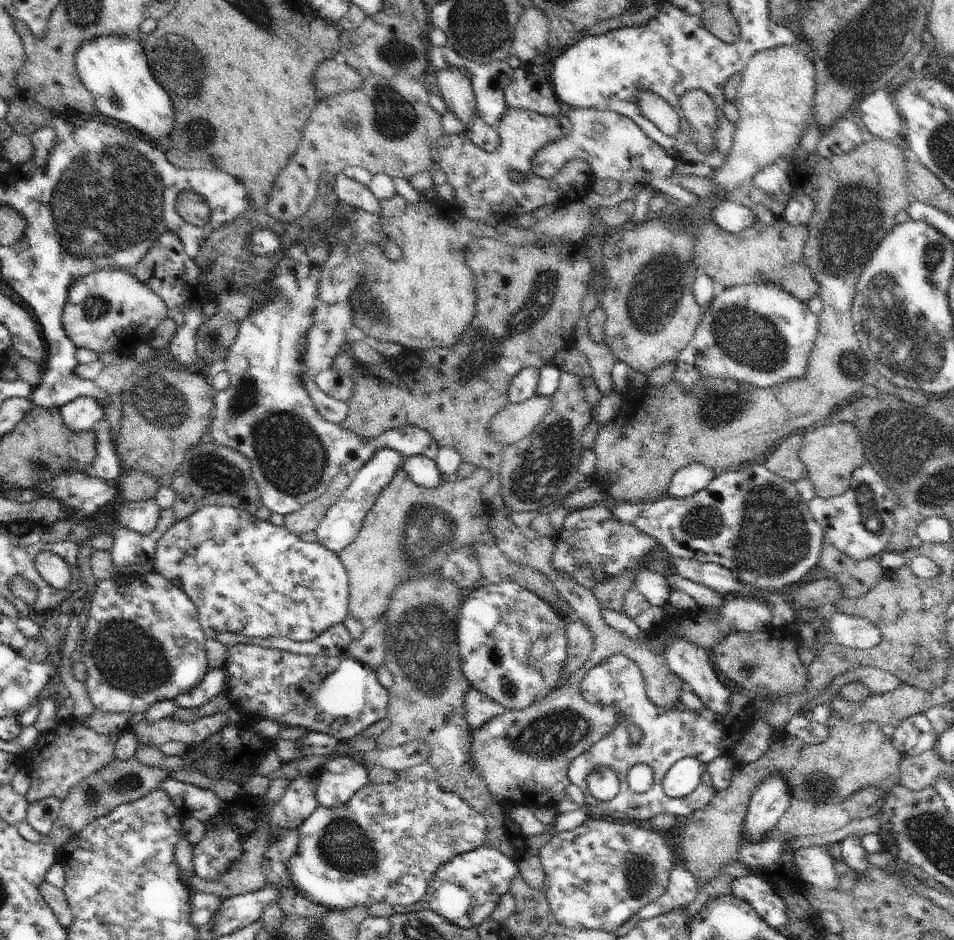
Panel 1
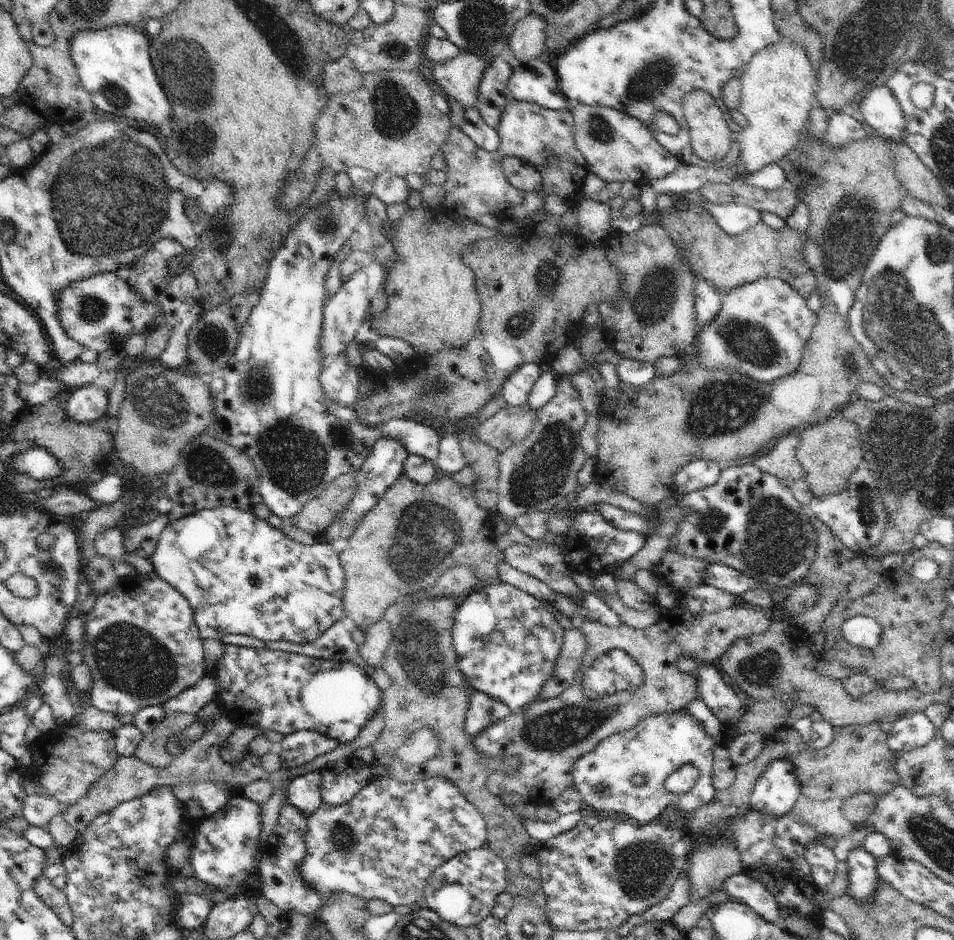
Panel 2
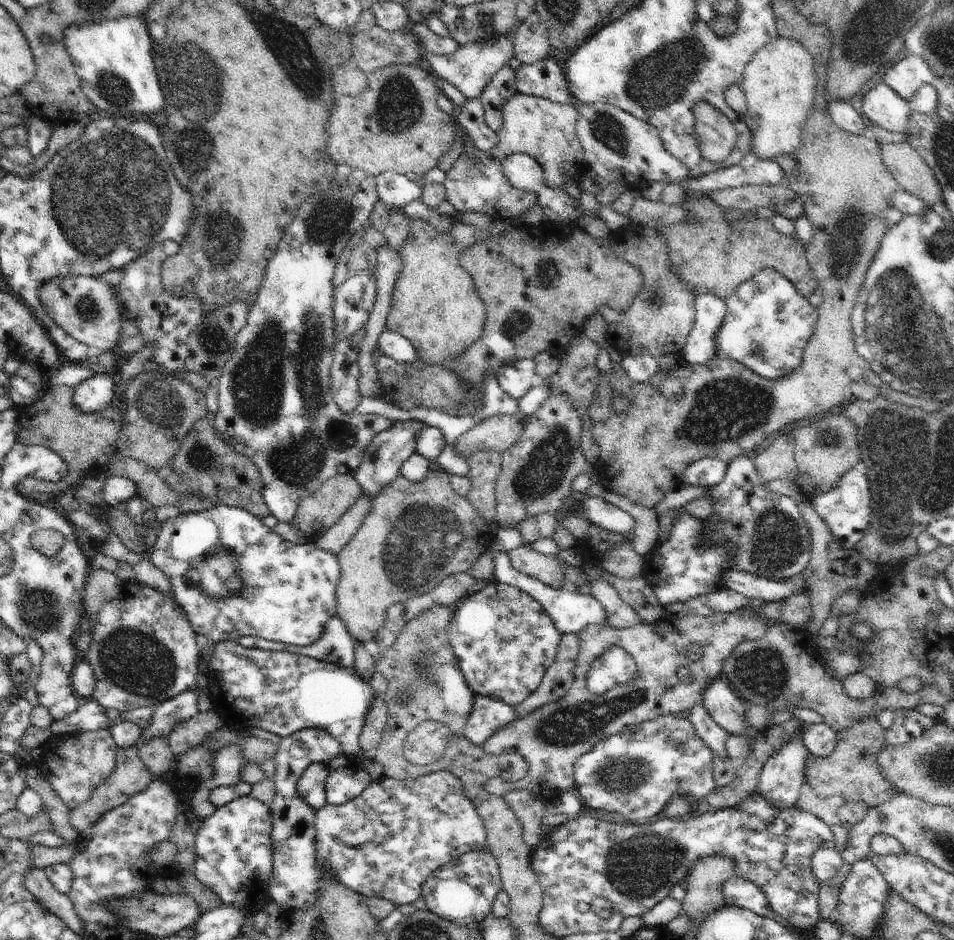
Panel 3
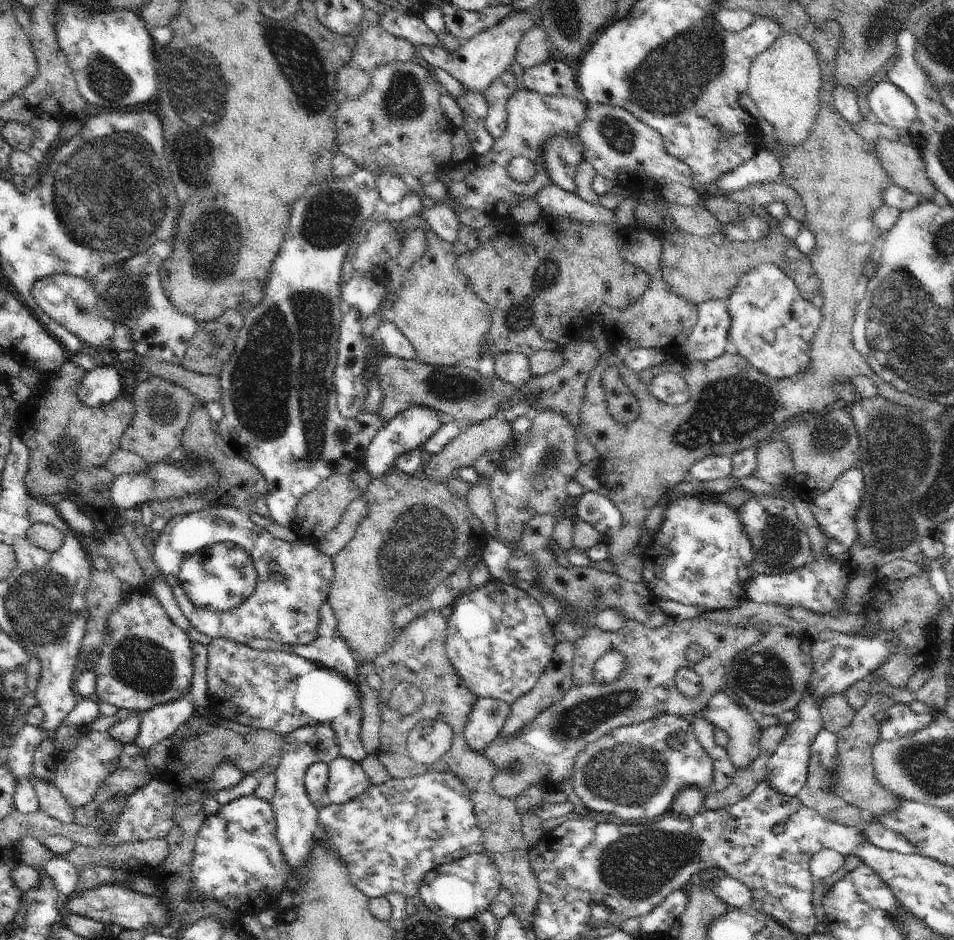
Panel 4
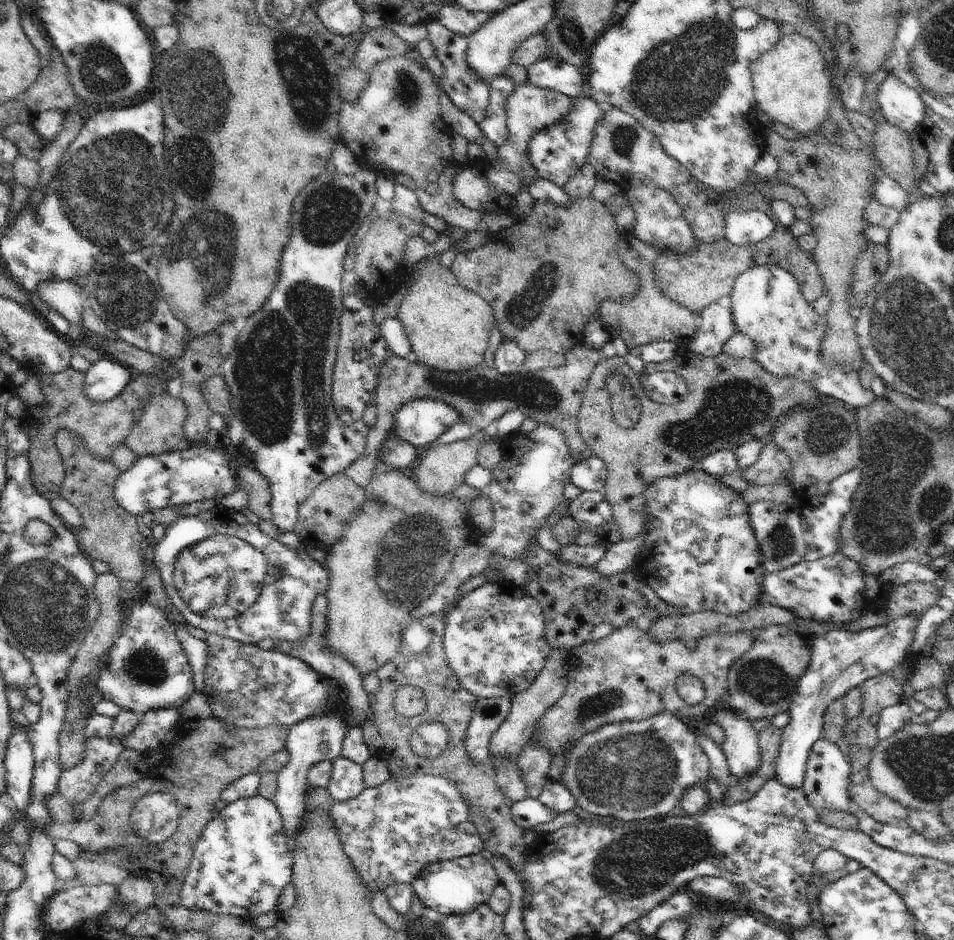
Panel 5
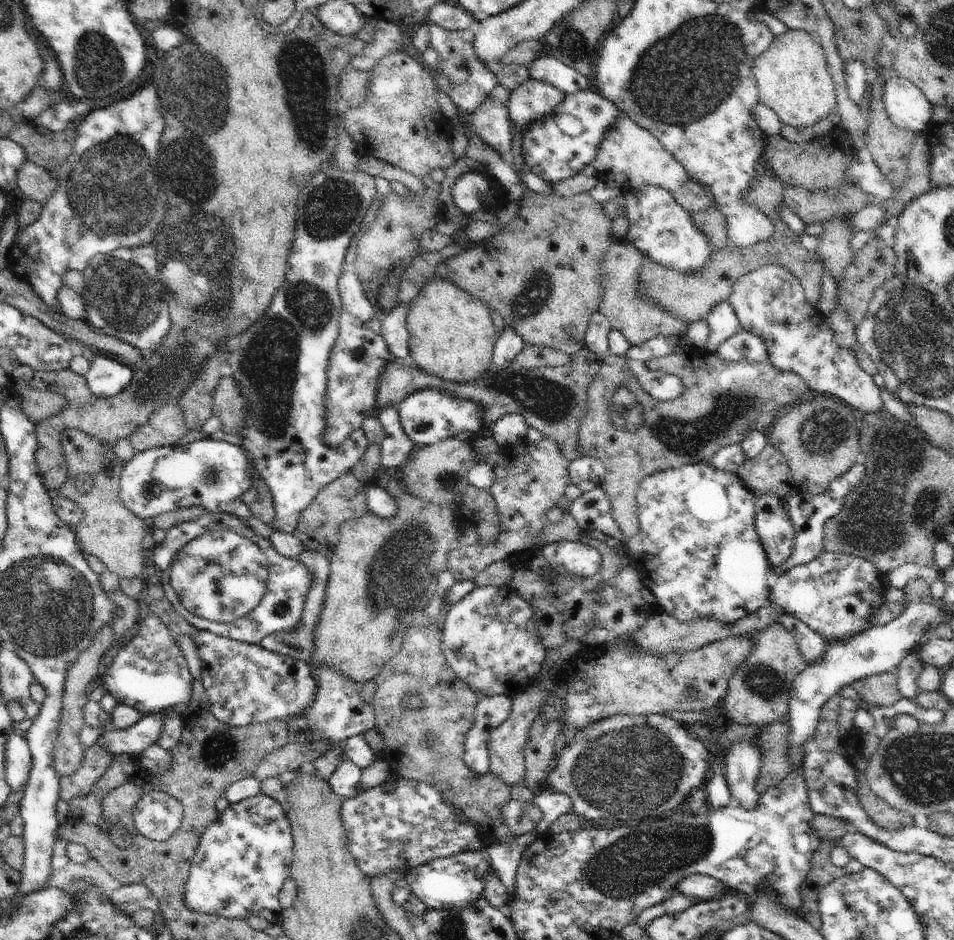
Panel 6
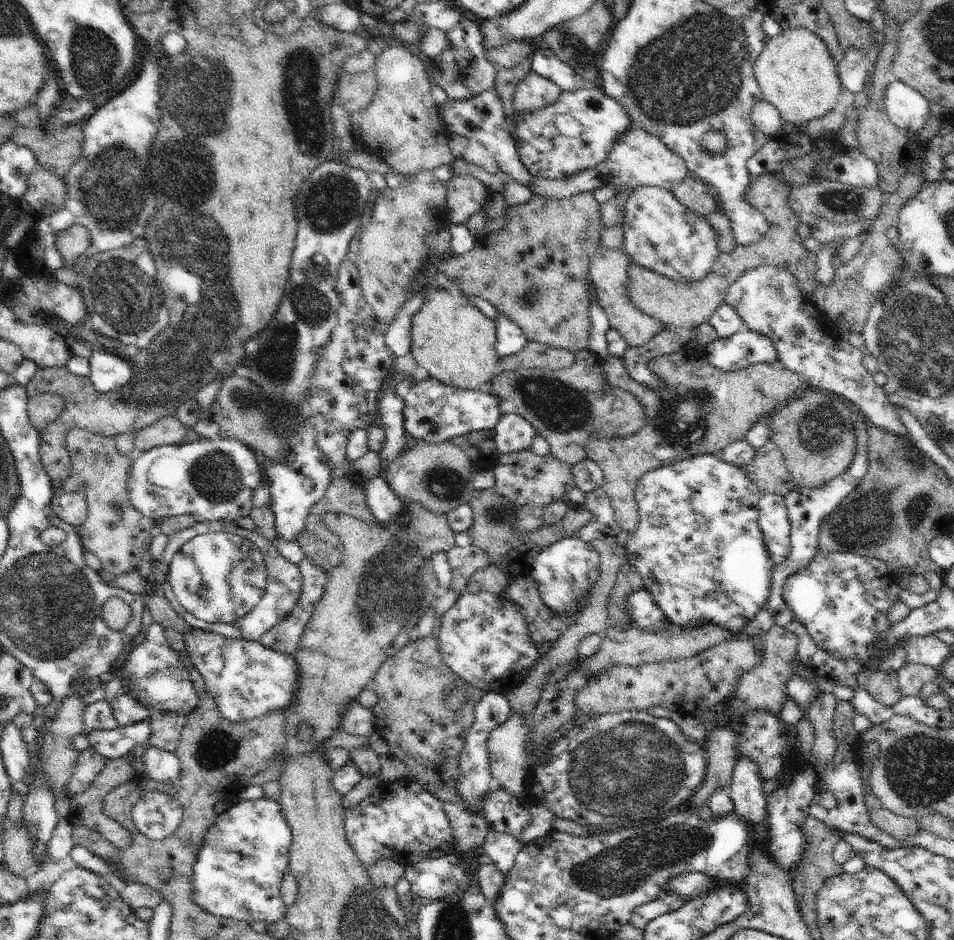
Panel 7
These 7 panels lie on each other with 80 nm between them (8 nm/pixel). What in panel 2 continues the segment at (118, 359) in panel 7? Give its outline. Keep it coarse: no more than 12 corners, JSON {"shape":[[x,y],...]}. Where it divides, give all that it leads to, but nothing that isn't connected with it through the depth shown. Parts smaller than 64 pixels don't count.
{"shape":[[94,383],[78,387],[67,415],[89,423],[106,415],[109,391]]}

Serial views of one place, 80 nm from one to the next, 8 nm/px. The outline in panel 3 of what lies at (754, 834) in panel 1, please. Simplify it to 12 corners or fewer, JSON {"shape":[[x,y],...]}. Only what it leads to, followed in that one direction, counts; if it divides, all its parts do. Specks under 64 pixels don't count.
{"shape":[[801,730],[766,761],[756,792],[796,805],[810,754]]}

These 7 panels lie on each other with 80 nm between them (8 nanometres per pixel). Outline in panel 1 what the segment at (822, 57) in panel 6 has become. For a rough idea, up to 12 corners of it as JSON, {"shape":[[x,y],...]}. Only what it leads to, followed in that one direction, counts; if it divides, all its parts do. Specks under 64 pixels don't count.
{"shape":[[797,43],[740,74],[733,147],[734,190],[791,156],[813,122],[815,66]]}

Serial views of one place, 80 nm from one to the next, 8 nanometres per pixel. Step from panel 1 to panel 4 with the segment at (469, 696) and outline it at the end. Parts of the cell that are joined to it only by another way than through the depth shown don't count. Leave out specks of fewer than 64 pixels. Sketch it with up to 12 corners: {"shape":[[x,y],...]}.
{"shape":[[478,697],[463,737],[484,754],[512,707]]}

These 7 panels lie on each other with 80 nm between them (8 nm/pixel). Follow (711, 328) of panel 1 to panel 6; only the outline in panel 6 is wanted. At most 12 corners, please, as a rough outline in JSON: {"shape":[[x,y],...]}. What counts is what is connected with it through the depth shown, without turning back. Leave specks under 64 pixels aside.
{"shape":[[786,267],[732,285],[741,328],[772,366],[865,415],[881,388],[835,341]]}

